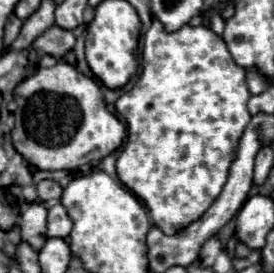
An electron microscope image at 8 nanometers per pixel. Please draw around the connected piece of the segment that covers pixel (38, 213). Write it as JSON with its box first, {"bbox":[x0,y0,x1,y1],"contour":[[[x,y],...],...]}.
{"bbox":[21,203,47,251],"contour":[[[29,203],[21,215],[21,239],[27,241],[35,251],[39,251],[45,243],[45,225],[47,225],[47,209],[43,203]]]}

